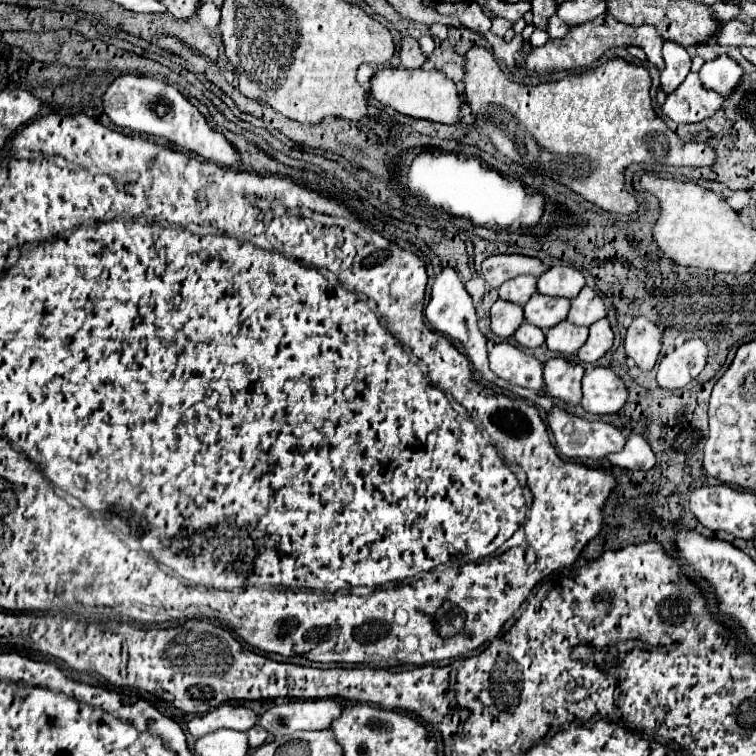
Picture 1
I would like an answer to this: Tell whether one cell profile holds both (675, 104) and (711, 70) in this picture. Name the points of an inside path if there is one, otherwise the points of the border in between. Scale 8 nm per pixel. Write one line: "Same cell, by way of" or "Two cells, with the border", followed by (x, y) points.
Two cells, with the border (699, 72), (699, 78), (702, 82), (702, 85), (706, 89), (716, 91), (716, 93), (719, 93), (722, 97), (725, 98)

